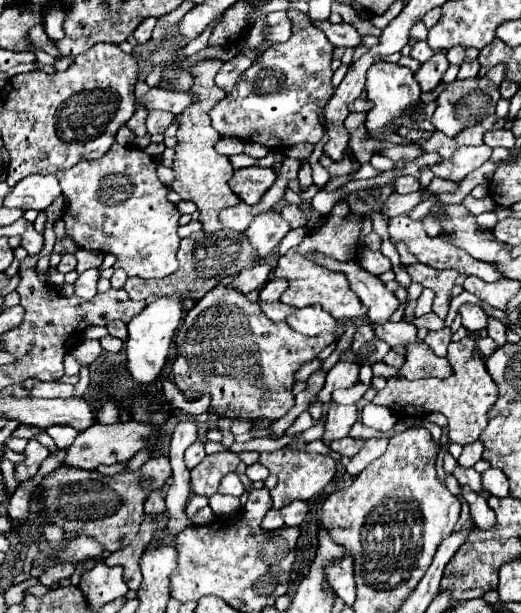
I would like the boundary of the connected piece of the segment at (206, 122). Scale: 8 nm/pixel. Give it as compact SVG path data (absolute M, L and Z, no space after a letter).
M206 59L206 61L196 63L194 67L186 67L194 75L194 85L192 85L190 93L196 93L198 101L194 105L190 105L180 115L180 127L178 127L178 135L176 135L178 137L178 145L176 145L174 165L172 165L172 169L176 171L176 179L172 183L172 189L184 201L196 203L198 213L200 213L200 223L202 223L206 233L220 231L222 229L222 223L218 219L220 211L240 203L240 199L228 187L228 179L232 177L234 167L230 165L228 157L218 155L214 151L214 145L220 141L220 133L212 127L210 117L208 117L210 109L214 105L218 105L226 97L226 93L214 85L214 77L216 77L220 67L222 67L220 59Z

